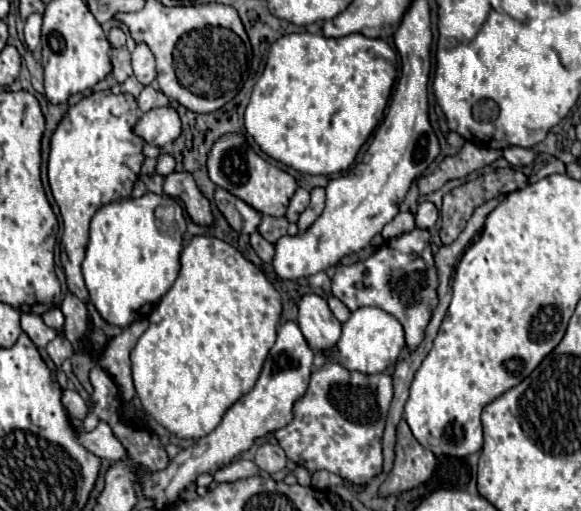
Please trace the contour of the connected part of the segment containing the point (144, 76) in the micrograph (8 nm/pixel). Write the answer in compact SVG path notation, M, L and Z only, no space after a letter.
M138 43L132 51L132 69L136 79L142 85L150 85L156 79L156 67L154 67L154 55L146 47L146 43Z

